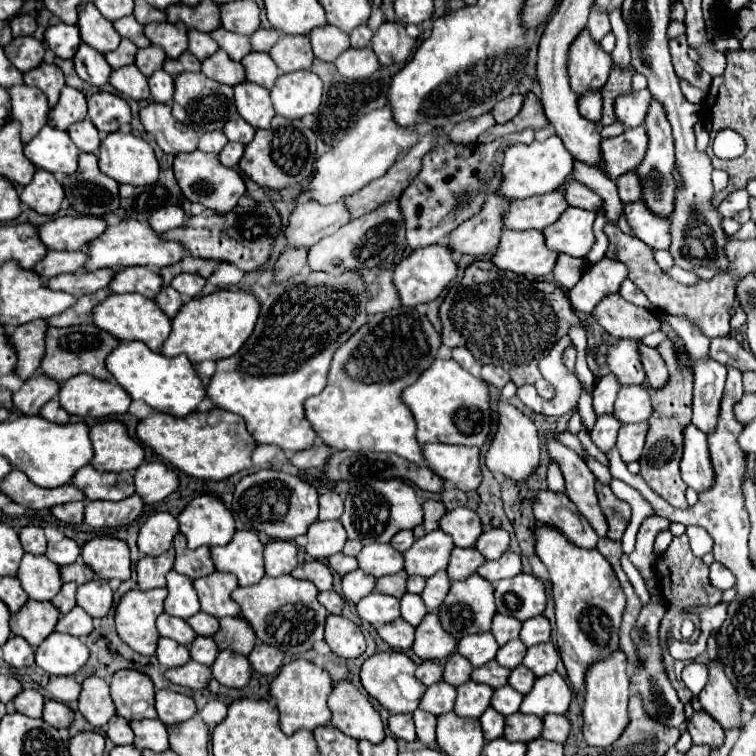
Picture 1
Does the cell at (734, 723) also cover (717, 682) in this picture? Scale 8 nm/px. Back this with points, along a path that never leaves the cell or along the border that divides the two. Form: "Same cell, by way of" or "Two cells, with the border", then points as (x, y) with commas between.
Same cell, by way of (727, 703)

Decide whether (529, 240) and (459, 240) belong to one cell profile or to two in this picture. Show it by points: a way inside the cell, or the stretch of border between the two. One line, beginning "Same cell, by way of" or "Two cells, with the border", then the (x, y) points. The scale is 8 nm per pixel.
Two cells, with the border (487, 257), (496, 252), (502, 231), (505, 228)

